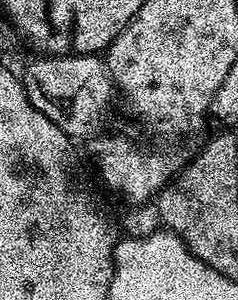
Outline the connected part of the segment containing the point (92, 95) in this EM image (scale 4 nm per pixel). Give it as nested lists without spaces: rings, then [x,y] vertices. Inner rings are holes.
[[[69,54],[66,56],[41,55],[40,60],[32,60],[22,71],[22,83],[26,98],[58,130],[73,138],[88,136],[92,138],[101,131],[108,107],[112,104],[114,85],[108,73],[108,65],[96,54]]]

